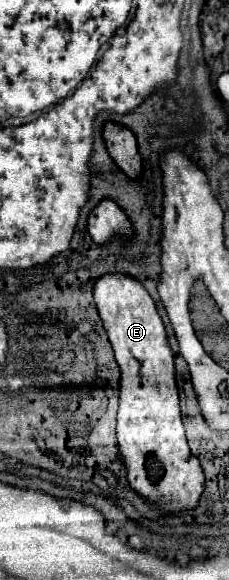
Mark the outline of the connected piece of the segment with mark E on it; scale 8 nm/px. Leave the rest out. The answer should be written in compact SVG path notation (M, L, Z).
M126 273L98 277L92 295L120 367L118 445L120 459L128 469L130 487L166 513L192 509L204 491L204 475L186 443L174 377L174 355L156 303L144 285Z

